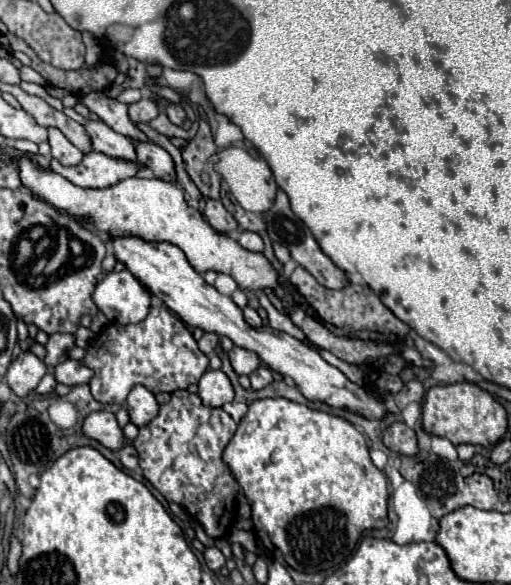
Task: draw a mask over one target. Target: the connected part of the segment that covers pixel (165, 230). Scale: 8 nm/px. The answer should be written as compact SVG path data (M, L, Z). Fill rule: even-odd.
M23 158L19 162L21 170L21 182L31 188L33 196L39 200L49 202L51 206L67 212L69 216L85 216L99 232L111 234L111 236L139 236L147 242L171 242L179 246L189 264L199 272L215 270L229 274L241 290L263 290L273 288L277 296L285 302L285 310L291 312L297 308L293 298L289 296L289 288L281 288L277 282L277 272L271 268L267 258L257 252L245 250L235 238L227 234L215 232L203 218L199 210L193 210L187 206L183 192L173 184L159 178L125 178L109 188L91 190L75 186L73 182L67 182L67 178L59 176L51 170L39 170L33 162Z

